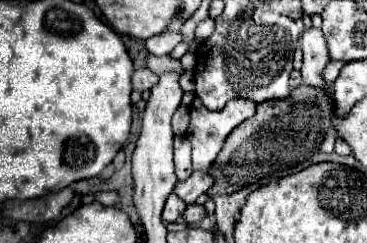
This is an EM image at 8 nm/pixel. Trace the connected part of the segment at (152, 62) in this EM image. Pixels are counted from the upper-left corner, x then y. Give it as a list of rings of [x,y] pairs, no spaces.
[[[148,56],[146,58],[146,68],[156,72],[156,74],[162,74],[166,70],[174,70],[174,72],[182,72],[182,66],[180,66],[180,60],[172,60],[172,58],[158,58],[158,56]]]

